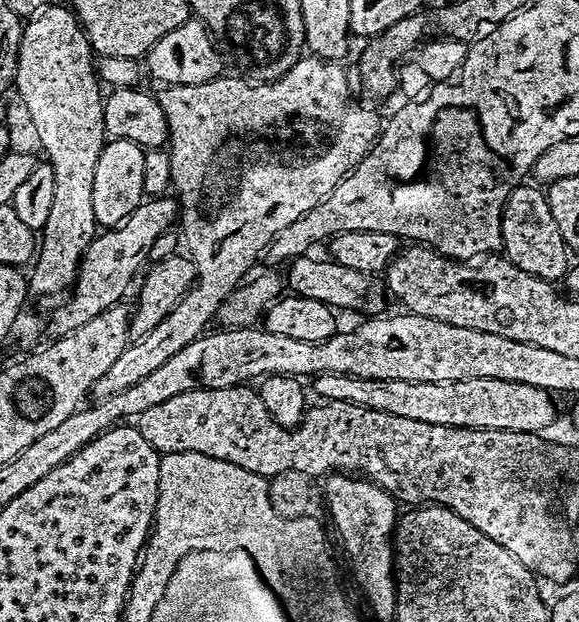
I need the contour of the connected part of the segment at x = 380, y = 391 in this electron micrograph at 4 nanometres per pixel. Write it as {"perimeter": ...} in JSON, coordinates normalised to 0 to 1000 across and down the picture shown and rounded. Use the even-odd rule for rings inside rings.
{"perimeter":[[[556,601],[544,629],[561,645],[603,645],[687,672],[784,690],[881,691],[927,699],[962,670],[953,633],[917,617],[876,611],[803,611],[782,617],[639,616],[598,601]]]}

